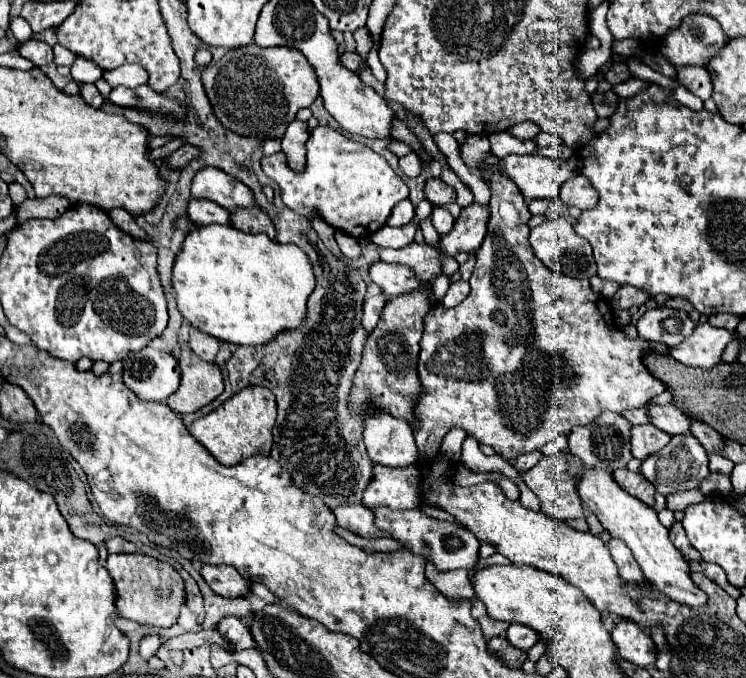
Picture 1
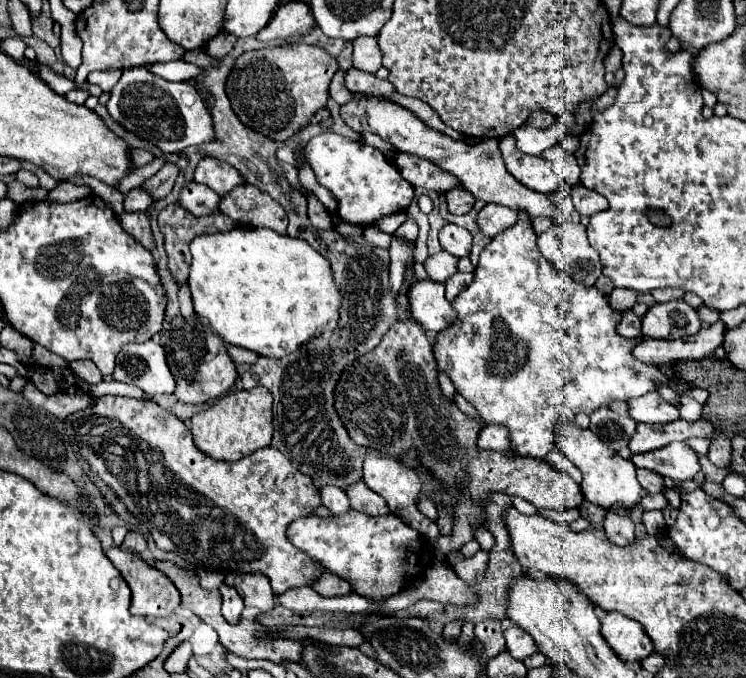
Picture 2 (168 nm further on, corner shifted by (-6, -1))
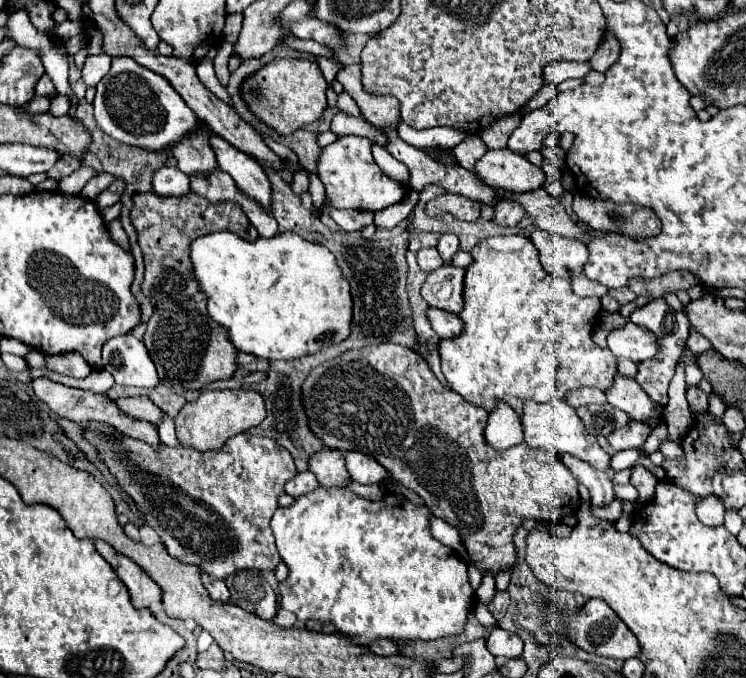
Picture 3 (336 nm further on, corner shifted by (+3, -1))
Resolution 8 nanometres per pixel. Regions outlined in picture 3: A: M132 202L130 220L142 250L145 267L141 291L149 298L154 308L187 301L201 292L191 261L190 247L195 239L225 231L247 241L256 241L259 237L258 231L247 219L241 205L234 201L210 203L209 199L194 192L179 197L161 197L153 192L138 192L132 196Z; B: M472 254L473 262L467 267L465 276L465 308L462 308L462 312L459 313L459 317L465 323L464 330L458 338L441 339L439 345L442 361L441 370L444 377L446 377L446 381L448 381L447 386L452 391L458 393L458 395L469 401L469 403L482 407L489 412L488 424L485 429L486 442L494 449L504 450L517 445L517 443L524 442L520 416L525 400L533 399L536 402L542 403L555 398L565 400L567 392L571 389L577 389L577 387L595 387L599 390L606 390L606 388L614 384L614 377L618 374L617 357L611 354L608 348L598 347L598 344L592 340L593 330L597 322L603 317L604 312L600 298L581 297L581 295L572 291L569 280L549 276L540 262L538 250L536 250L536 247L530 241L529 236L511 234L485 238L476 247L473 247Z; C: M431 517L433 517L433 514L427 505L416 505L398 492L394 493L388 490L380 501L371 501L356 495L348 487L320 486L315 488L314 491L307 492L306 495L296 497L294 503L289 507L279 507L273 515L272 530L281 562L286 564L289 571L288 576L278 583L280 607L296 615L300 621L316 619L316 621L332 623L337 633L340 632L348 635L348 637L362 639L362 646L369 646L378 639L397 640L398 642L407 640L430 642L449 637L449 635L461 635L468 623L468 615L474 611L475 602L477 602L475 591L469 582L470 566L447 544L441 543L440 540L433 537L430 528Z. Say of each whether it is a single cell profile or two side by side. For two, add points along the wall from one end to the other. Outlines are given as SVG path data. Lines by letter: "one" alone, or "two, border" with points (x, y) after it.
A: one
B: two, border (491, 412), (491, 409), (503, 399), (519, 416)
C: one

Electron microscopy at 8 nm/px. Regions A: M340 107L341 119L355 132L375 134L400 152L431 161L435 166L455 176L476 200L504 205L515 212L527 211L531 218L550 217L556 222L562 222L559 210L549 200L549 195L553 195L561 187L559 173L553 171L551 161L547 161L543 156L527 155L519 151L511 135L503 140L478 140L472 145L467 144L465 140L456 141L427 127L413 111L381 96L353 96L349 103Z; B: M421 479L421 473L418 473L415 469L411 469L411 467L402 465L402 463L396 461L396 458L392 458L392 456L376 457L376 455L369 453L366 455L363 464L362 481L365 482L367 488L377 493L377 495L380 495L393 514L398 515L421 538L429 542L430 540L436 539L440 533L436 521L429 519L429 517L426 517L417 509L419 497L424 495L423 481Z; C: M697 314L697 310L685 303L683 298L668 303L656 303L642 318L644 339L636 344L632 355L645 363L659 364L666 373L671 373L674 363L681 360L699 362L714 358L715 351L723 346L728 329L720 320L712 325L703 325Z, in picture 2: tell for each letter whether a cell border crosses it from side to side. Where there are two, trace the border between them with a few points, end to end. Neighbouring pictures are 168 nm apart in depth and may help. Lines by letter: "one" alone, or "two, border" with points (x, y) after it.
A: two, border (499, 140), (500, 154), (508, 171), (527, 187), (548, 196)
B: one
C: two, border (702, 324), (693, 334), (678, 338), (644, 338)

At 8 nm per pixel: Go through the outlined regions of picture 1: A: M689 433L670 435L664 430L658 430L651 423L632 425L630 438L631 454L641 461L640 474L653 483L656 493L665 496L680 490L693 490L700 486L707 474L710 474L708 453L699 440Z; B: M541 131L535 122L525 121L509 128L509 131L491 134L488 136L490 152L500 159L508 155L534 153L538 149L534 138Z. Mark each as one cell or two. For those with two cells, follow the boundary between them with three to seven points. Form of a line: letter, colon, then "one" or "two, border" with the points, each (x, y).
A: two, border (671, 435), (667, 443), (641, 461)
B: two, border (507, 131), (521, 139), (533, 139)

